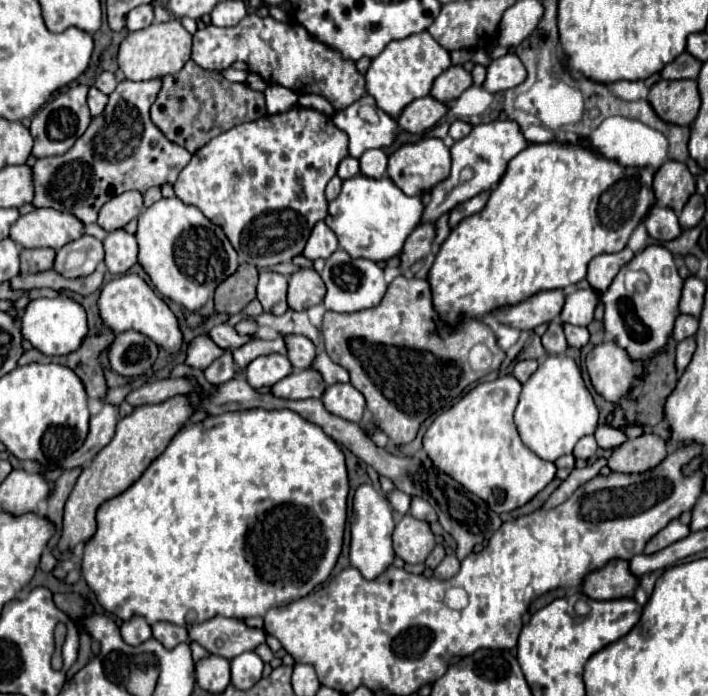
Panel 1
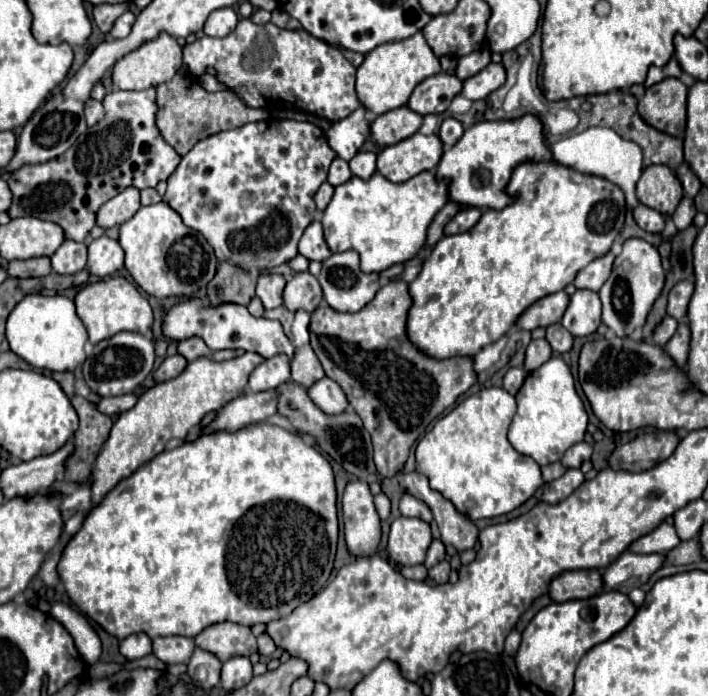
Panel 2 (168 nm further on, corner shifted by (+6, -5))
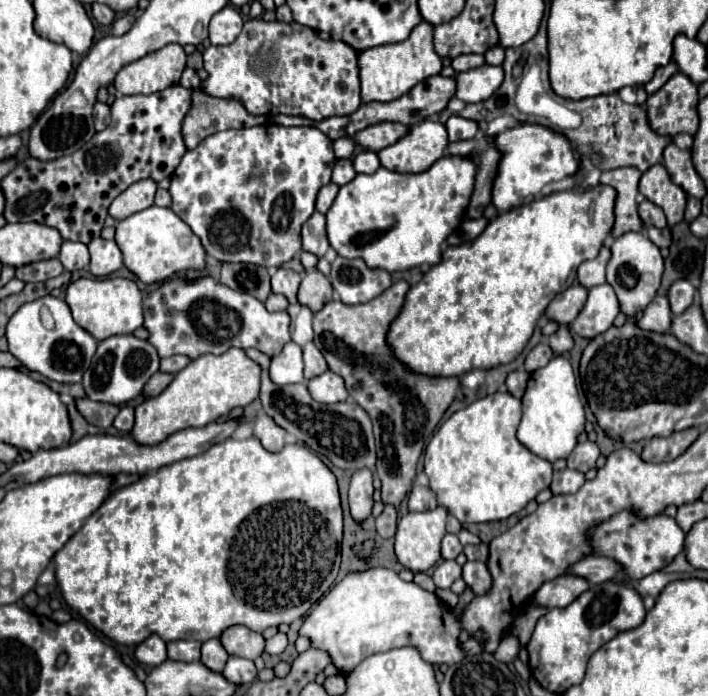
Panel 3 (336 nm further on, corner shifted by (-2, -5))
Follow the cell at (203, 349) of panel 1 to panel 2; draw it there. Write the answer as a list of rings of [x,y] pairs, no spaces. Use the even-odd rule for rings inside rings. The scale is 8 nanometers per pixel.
[[[179,353],[165,357],[165,361],[161,363],[161,367],[155,371],[155,381],[161,383],[161,381],[167,381],[167,379],[173,379],[173,377],[181,375],[185,371],[187,363],[189,361],[183,355],[179,355]]]

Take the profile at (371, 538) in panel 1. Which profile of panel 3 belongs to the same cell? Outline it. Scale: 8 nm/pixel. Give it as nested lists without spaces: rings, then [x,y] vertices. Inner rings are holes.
[[[359,469],[351,477],[349,485],[349,505],[351,505],[351,515],[361,521],[371,515],[373,507],[373,477],[369,469]]]

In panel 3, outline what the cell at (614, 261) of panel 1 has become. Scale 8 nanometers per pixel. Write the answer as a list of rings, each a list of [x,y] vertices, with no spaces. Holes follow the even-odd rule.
[[[603,247],[595,259],[583,261],[583,263],[579,265],[579,269],[577,269],[577,279],[579,279],[579,283],[581,283],[583,287],[587,287],[587,289],[605,283],[605,265],[607,265],[609,257],[611,257],[611,251],[609,251],[607,247]]]

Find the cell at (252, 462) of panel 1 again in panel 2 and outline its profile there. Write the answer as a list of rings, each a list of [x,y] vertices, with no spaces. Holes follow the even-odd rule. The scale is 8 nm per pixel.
[[[261,421],[237,431],[203,433],[195,441],[187,441],[175,449],[159,453],[149,463],[139,467],[131,477],[119,481],[119,485],[107,493],[103,503],[99,503],[95,509],[87,513],[81,531],[73,535],[73,539],[67,543],[59,563],[59,575],[65,583],[71,601],[117,639],[141,631],[147,633],[149,637],[159,635],[195,637],[205,627],[221,621],[233,621],[251,627],[255,623],[269,623],[273,619],[283,619],[297,605],[309,601],[315,593],[319,593],[319,589],[327,583],[331,575],[337,547],[337,533],[339,533],[337,491],[329,461],[315,447],[307,445],[301,435],[271,425],[267,421]]]

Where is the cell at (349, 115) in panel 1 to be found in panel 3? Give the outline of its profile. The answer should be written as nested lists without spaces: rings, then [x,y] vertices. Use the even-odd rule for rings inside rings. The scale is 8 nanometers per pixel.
[[[341,137],[341,139],[337,139],[333,143],[333,151],[335,151],[335,157],[337,159],[351,157],[353,155],[353,149],[355,149],[355,145],[353,145],[353,141],[349,137]]]

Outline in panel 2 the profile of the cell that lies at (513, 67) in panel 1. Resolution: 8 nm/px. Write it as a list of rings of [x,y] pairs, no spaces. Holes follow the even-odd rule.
[[[489,63],[483,71],[479,71],[475,77],[469,77],[463,83],[461,95],[471,99],[471,101],[485,99],[489,93],[499,89],[505,83],[505,79],[507,79],[507,73],[505,73],[503,65],[501,63]]]

